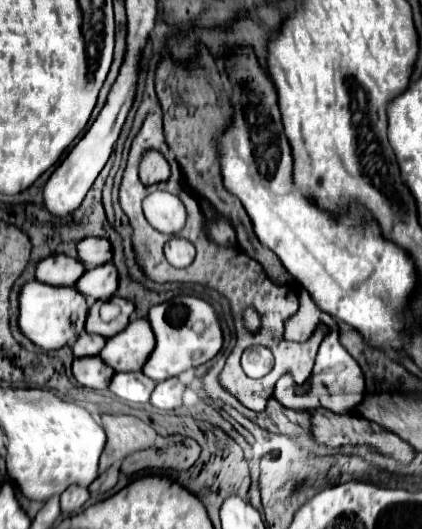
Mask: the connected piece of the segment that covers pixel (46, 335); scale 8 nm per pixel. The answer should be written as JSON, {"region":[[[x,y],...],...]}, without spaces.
{"region":[[[26,281],[18,295],[18,327],[26,339],[44,351],[56,351],[64,345],[72,347],[78,335],[84,331],[86,321],[86,299],[72,287],[52,287],[38,281]]]}

